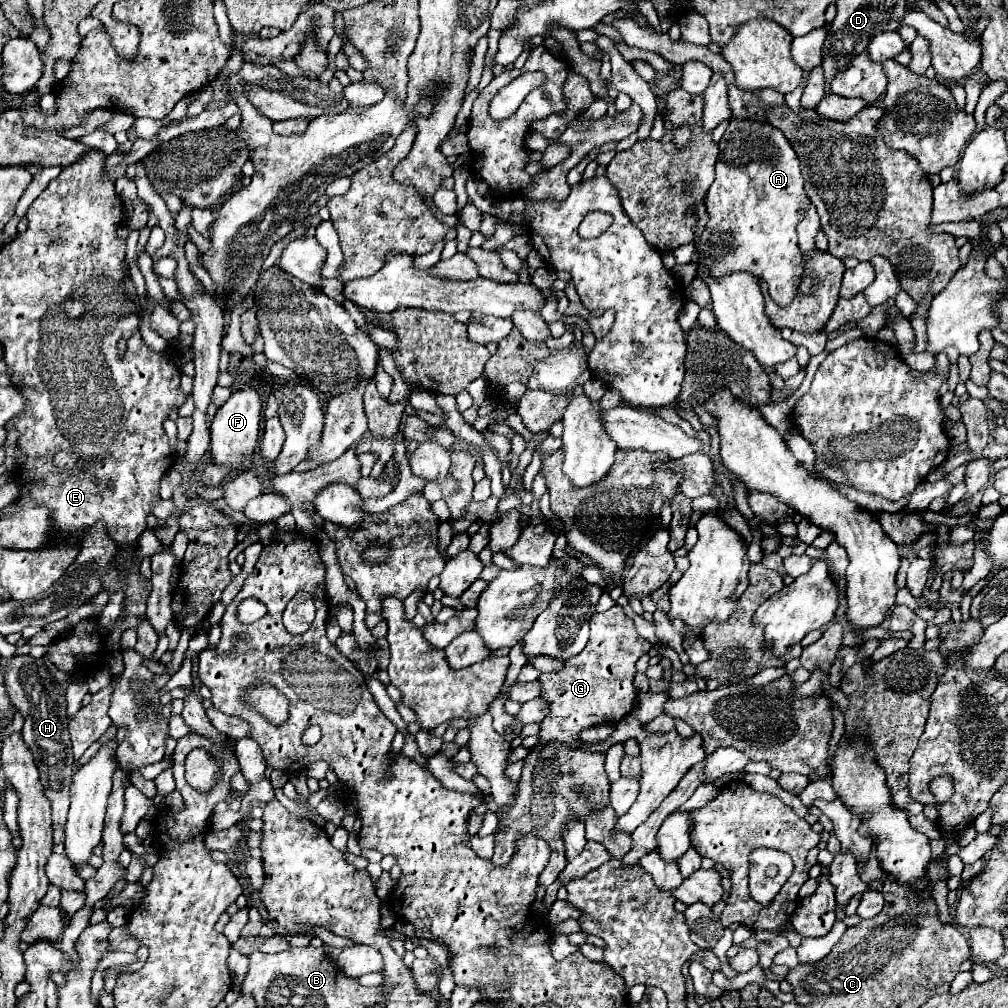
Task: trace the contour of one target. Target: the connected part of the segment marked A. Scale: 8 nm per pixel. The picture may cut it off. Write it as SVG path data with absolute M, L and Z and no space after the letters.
M730 118L730 124L718 142L720 154L716 160L716 180L706 194L706 208L710 220L696 244L696 262L714 270L714 276L726 272L750 272L768 284L768 292L778 306L790 304L798 288L798 276L804 272L800 248L796 244L796 224L802 218L802 208L810 202L804 192L800 174L800 160L786 136L768 122Z

